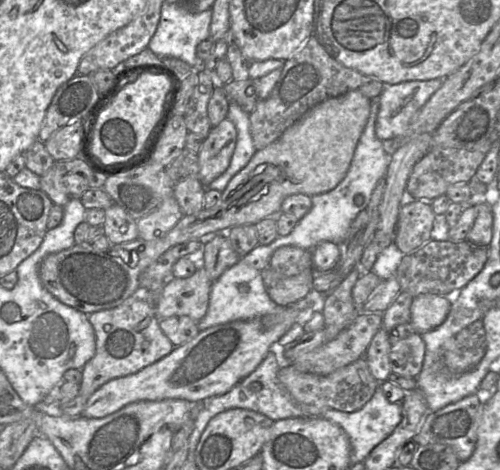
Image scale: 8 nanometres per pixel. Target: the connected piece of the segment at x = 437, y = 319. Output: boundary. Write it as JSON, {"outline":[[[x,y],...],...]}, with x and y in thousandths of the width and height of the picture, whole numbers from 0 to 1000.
{"outline":[[[840,626],[826,634],[822,687],[842,713],[878,696],[902,660],[902,640],[892,630]]]}

